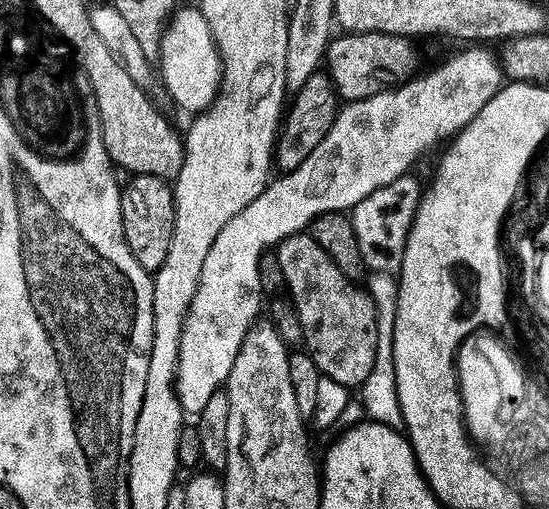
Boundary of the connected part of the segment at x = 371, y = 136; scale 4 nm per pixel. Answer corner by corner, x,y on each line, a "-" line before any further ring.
468,46
468,48
456,56
448,59
440,66
422,74
419,73
404,83
390,89
381,90
374,95
366,97
366,99
349,100
336,113
336,120
330,126
330,130
326,134
326,138
322,138
322,142
318,142
318,146
314,146
314,150
310,150
310,154
306,154
306,162
302,162
302,166
298,166
293,172
286,172
277,175
269,184
262,190
262,194
258,194
258,198
254,198
254,202
250,202
250,206
246,206
238,214
234,214
234,218
230,218
230,222
226,222
226,226
222,226
222,230
218,230
218,238
214,238
214,246
210,246
210,254
206,254
206,262
202,262
202,274
200,281
196,287
196,293
192,298
192,304
188,308
188,316
184,320
184,333
180,338
180,364
176,367
176,395
180,397
180,404
184,407
185,413
199,414
206,406
206,402
210,402
210,398
216,392
221,391
225,387
230,370
234,366
234,362
240,353
242,342
248,337
248,331
254,327
256,315
260,312
260,302
262,302
262,295
259,286
259,272
258,264
260,256
264,252
275,249
278,244
282,243
287,236
292,236
296,233
303,233
305,229
312,225
314,220
320,215
327,212
347,213
353,209
356,204
364,200
364,198
374,190
384,187
390,182
398,179
404,173
407,173
416,158
424,153
428,148
438,143
442,138
449,139
461,129
472,121
478,114
479,110
494,96
500,92
504,85
504,73
501,66
501,61
497,55
492,51
486,49
486,46

